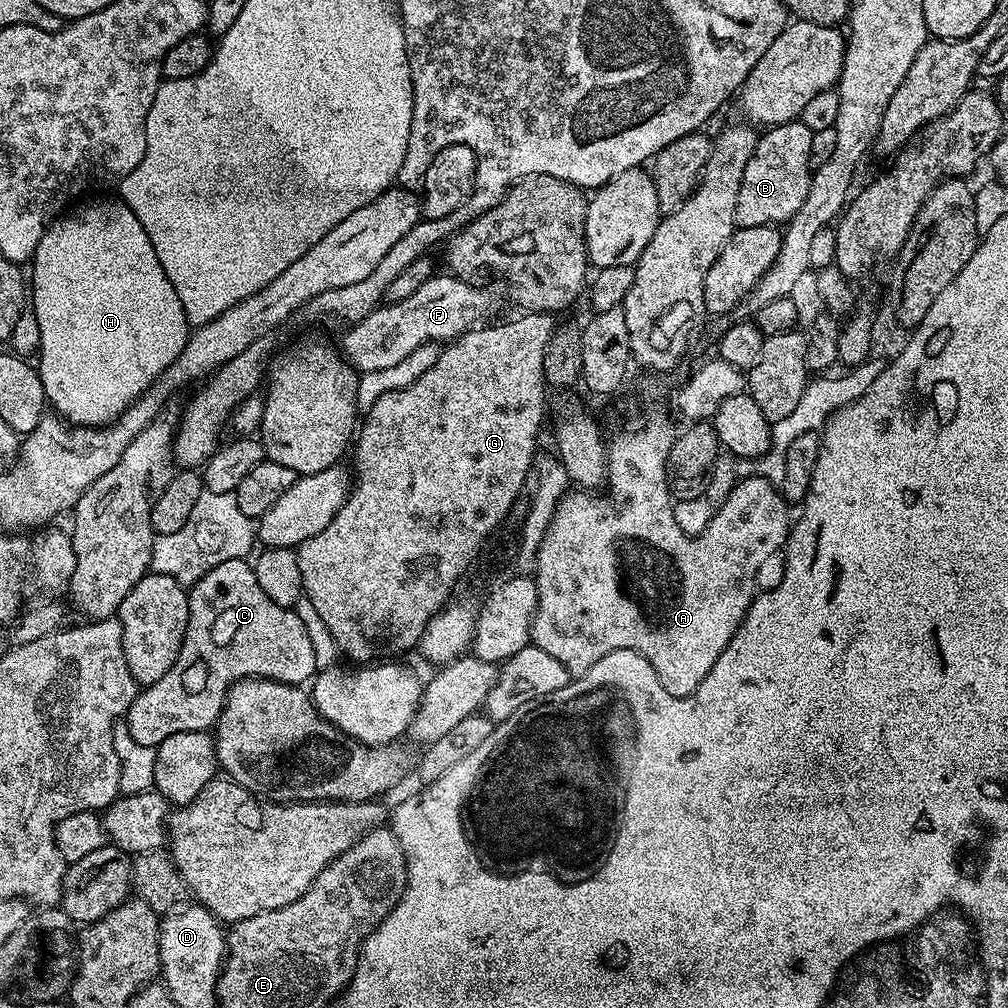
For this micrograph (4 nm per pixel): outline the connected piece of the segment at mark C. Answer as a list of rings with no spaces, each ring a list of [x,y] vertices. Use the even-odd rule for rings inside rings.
[[[247,559],[226,561],[214,566],[196,584],[191,585],[187,593],[186,638],[183,639],[182,650],[178,650],[174,666],[170,666],[170,670],[166,670],[158,682],[137,691],[134,702],[128,707],[126,723],[130,738],[134,738],[138,746],[157,748],[166,742],[166,738],[170,738],[170,734],[208,732],[224,709],[224,697],[240,680],[277,680],[300,686],[311,681],[318,671],[316,648],[299,611],[270,602],[262,586],[258,586],[255,567]]]

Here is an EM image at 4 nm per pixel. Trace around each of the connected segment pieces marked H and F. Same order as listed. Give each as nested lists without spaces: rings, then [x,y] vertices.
[[[123,202],[116,204],[88,204],[85,208],[73,207],[56,217],[51,224],[45,228],[42,238],[36,247],[36,253],[32,255],[30,267],[30,307],[33,314],[38,318],[39,333],[41,335],[41,346],[38,353],[38,371],[42,378],[44,387],[44,398],[49,405],[52,404],[57,413],[67,423],[82,428],[98,428],[112,423],[136,401],[143,396],[158,377],[165,372],[169,366],[182,354],[190,335],[190,325],[186,318],[186,310],[182,310],[182,302],[174,286],[170,286],[170,278],[162,270],[162,262],[158,262],[158,254],[154,254],[154,246],[150,246],[150,234],[142,230],[142,222]]]
[[[435,274],[423,282],[410,298],[397,304],[381,303],[362,322],[351,325],[343,333],[344,341],[338,345],[345,360],[363,374],[398,366],[402,358],[418,350],[418,346],[433,342],[451,342],[469,328],[475,328],[492,308],[492,296],[484,288],[475,288],[472,282],[452,274]]]

